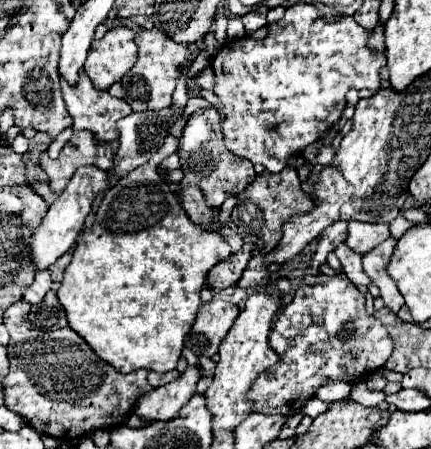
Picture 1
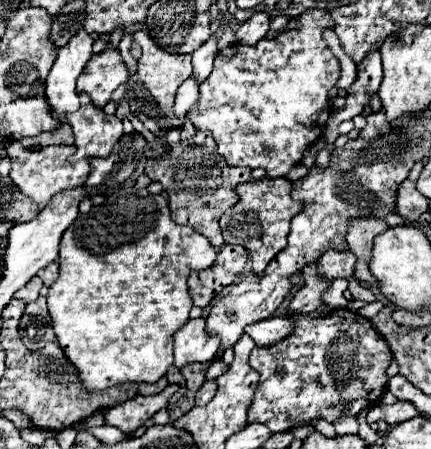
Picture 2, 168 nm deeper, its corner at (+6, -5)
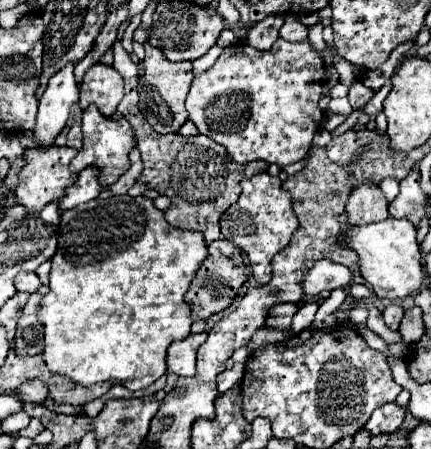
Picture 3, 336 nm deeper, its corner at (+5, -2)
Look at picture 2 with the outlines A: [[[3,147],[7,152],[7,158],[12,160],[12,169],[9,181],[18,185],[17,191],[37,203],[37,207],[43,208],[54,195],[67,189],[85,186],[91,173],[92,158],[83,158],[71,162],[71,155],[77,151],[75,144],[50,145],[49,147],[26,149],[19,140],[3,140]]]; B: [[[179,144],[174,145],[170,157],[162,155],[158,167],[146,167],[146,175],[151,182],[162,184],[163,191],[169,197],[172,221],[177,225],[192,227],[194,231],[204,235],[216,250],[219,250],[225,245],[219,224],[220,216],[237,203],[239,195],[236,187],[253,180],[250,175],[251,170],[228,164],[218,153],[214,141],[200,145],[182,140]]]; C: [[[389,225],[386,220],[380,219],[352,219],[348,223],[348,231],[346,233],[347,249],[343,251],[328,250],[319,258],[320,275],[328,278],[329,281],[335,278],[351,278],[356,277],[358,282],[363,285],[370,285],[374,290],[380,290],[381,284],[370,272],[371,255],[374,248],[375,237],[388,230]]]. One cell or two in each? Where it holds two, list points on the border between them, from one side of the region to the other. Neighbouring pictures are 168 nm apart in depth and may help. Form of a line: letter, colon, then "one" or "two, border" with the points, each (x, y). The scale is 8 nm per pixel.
A: one
B: one
C: two, border (347, 248), (356, 258), (353, 275)

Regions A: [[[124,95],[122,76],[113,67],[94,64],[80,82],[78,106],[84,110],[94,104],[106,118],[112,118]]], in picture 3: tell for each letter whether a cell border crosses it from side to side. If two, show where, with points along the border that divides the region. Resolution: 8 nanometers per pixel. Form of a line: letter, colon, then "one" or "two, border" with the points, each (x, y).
A: one

